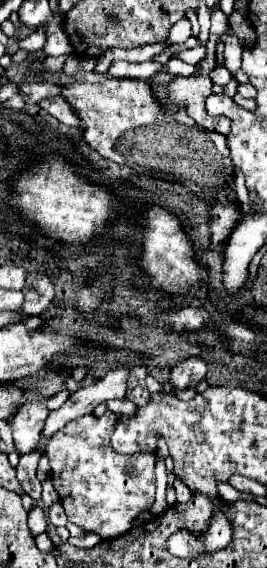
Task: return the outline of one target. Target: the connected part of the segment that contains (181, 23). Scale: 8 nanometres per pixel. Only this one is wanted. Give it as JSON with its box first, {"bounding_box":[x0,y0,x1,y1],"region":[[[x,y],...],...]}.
{"bounding_box":[166,16,192,44],"region":[[[184,16],[184,18],[180,18],[180,20],[172,26],[170,36],[168,36],[166,40],[168,40],[170,44],[180,44],[180,42],[186,42],[190,34],[192,34],[192,24],[190,24],[190,20]]]}

